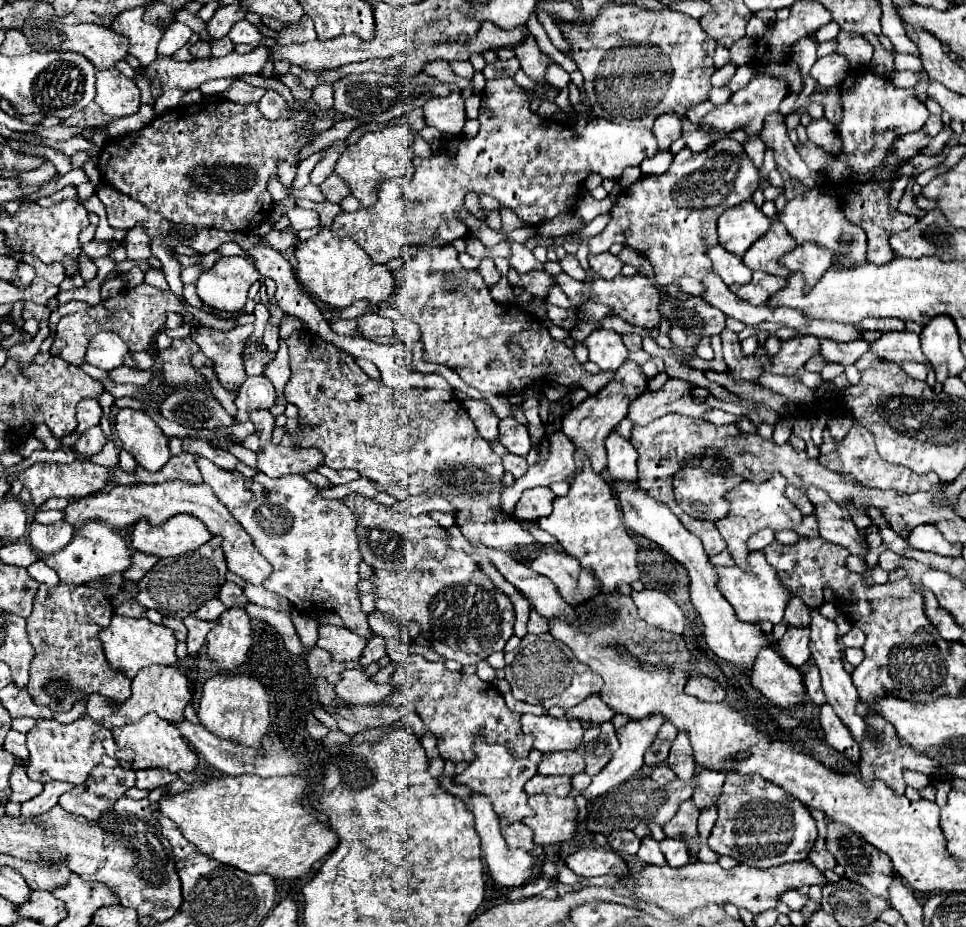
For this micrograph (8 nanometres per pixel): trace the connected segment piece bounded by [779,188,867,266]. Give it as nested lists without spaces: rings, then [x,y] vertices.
[[[815,188],[803,196],[795,196],[793,200],[789,200],[785,204],[779,220],[785,224],[789,234],[797,240],[797,244],[815,242],[817,246],[831,250],[833,252],[833,266],[857,266],[857,264],[867,262],[867,256],[865,256],[867,236],[865,236],[865,232],[859,226],[845,220],[837,196],[827,192],[827,190]]]

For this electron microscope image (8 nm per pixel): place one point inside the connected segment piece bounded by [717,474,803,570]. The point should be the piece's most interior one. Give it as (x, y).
(753, 506)

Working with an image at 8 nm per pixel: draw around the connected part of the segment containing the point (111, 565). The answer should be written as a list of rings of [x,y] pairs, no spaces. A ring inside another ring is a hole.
[[[85,522],[61,552],[55,552],[53,556],[45,556],[43,560],[49,568],[53,568],[59,574],[63,584],[79,586],[107,574],[125,572],[125,568],[129,568],[131,564],[131,556],[133,552],[129,550],[125,538],[119,532],[109,530],[109,526],[101,522]],[[91,544],[95,544],[95,548],[91,548]],[[75,554],[77,554],[77,560],[75,560]]]

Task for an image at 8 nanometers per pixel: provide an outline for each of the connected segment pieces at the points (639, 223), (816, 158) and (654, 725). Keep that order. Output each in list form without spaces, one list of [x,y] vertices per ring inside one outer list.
[[[721,140],[715,146],[711,146],[705,152],[691,152],[689,148],[683,148],[671,168],[665,174],[659,176],[641,176],[635,184],[623,188],[617,196],[617,202],[613,206],[613,218],[605,226],[605,230],[593,238],[587,240],[589,252],[599,254],[609,250],[611,244],[619,242],[629,248],[633,248],[639,254],[645,254],[649,258],[651,266],[655,268],[655,278],[661,282],[661,286],[669,286],[679,276],[705,276],[711,268],[711,260],[707,256],[707,250],[717,246],[717,218],[723,210],[739,206],[741,202],[749,200],[755,188],[759,186],[759,170],[753,168],[753,162],[749,156],[745,156],[745,150],[735,140]]]
[[[851,70],[847,78],[839,86],[843,118],[837,124],[839,138],[843,142],[843,154],[829,154],[813,143],[797,144],[797,152],[811,172],[823,172],[831,160],[841,160],[851,170],[851,178],[869,178],[873,180],[875,172],[889,166],[889,154],[893,150],[893,142],[905,134],[921,130],[925,120],[929,118],[929,110],[915,96],[913,88],[895,88],[889,78],[877,76],[873,70]]]
[[[647,716],[645,720],[629,720],[619,732],[619,750],[615,752],[613,760],[603,768],[601,774],[593,776],[591,786],[585,790],[572,789],[569,793],[571,797],[579,795],[585,798],[597,798],[611,790],[613,786],[625,782],[631,774],[635,774],[643,766],[643,754],[655,740],[657,728],[665,722],[663,716]]]

